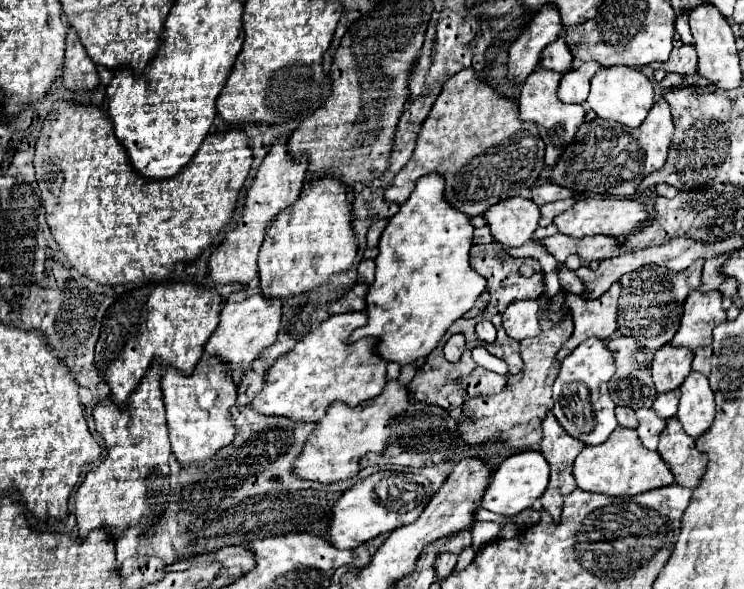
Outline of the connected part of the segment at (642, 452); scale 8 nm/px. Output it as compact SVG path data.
M616 427L602 445L596 445L596 447L586 445L580 451L580 455L574 461L574 479L578 489L614 495L614 497L638 495L638 493L674 483L674 475L670 467L662 461L660 453L648 451L638 441L638 433L634 429L624 429L624 427Z

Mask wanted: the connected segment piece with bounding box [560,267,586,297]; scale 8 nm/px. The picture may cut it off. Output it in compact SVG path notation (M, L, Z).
M566 267L560 271L560 285L562 285L566 291L574 293L574 295L582 295L582 297L584 297L584 293L586 293L584 283L576 277L574 271L570 271L570 269L566 269Z

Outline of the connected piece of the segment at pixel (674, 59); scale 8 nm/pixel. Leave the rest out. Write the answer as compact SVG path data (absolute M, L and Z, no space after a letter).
M682 45L680 49L674 49L668 61L652 63L652 69L662 69L666 73L680 73L680 75L696 73L696 49L694 49L694 45Z

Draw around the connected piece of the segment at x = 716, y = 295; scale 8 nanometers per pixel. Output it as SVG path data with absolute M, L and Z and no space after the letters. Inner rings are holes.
M700 289L692 291L684 301L684 315L680 329L670 343L688 347L692 351L710 345L714 325L726 319L722 301L724 295L720 291L710 291L710 293L702 293Z

